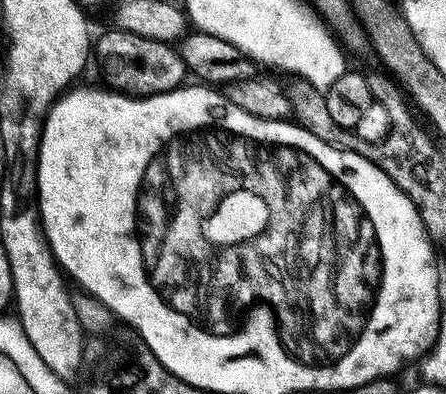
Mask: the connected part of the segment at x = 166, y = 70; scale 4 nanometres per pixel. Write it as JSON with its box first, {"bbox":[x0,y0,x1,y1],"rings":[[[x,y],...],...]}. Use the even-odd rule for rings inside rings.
{"bbox":[93,31,189,98],"rings":[[[110,31],[94,41],[93,56],[99,59],[99,68],[114,91],[142,98],[171,92],[184,83],[183,75],[188,75],[189,69],[170,43],[141,38],[132,32]]]}

